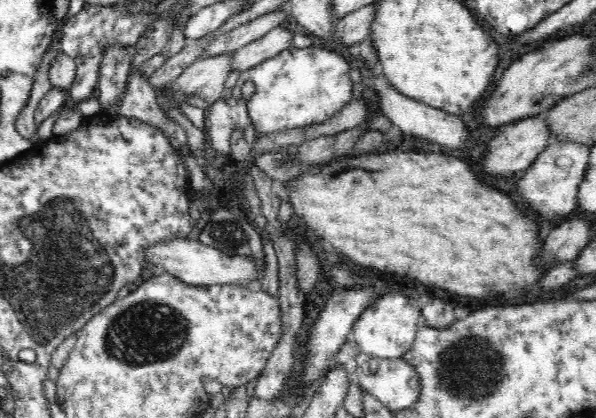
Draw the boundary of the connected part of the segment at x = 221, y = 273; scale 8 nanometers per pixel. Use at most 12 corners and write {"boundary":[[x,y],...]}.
{"boundary":[[183,238],[146,251],[187,285],[247,286],[266,262]]}

